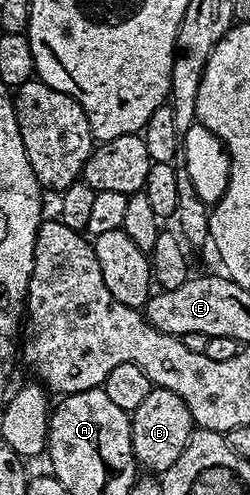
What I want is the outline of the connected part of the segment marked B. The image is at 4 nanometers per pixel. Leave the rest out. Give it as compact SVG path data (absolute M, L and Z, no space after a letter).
M151 386L148 397L132 413L130 421L132 429L132 449L139 468L150 473L164 473L184 453L190 440L190 434L195 431L196 424L188 405L172 389Z

